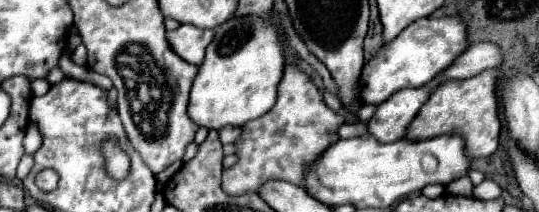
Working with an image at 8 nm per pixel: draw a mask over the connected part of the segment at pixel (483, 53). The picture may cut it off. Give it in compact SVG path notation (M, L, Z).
M477 42L473 44L467 52L463 52L451 68L447 68L445 72L441 72L435 80L433 86L437 86L443 80L451 80L451 78L471 78L483 70L489 68L497 68L503 64L503 54L499 50L497 44L491 42Z

